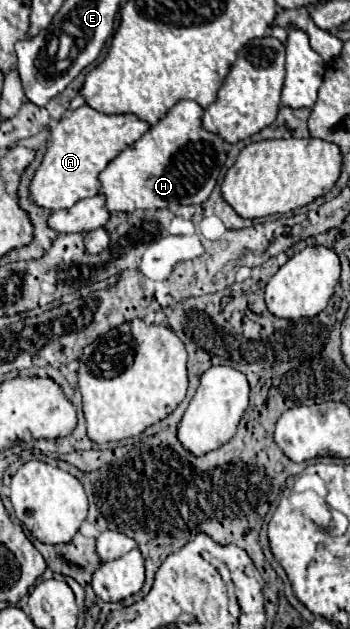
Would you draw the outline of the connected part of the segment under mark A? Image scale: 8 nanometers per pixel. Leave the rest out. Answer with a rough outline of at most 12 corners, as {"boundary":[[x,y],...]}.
{"boundary":[[84,105],[50,129],[30,197],[66,209],[152,125]]}

